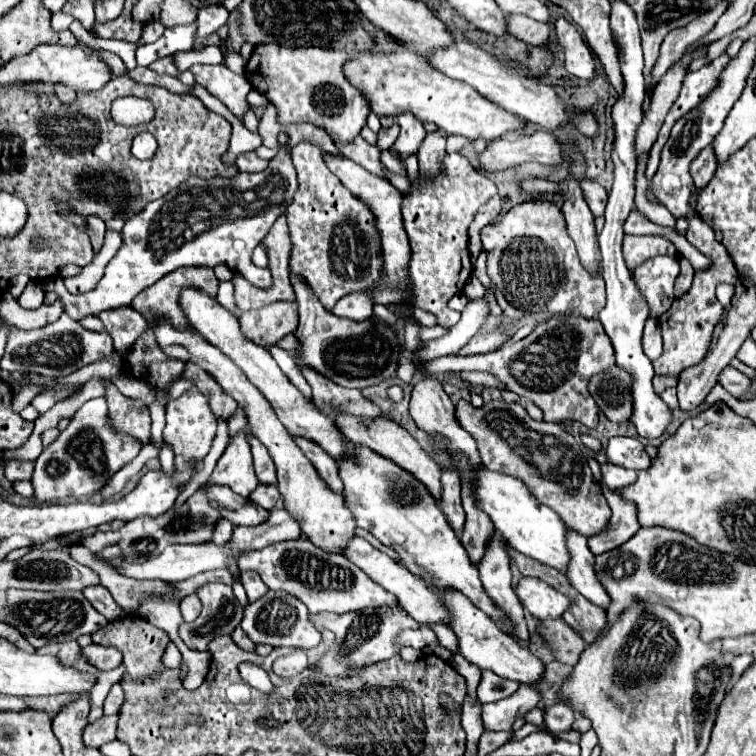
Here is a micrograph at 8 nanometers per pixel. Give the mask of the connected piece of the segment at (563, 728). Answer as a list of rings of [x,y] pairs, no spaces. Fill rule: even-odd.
[[[557,702],[545,710],[545,722],[547,722],[547,728],[555,734],[569,732],[575,722],[575,712],[567,704]]]

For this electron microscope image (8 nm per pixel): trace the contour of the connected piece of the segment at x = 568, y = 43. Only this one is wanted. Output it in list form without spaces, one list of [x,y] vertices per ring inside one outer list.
[[[559,18],[555,22],[555,28],[557,28],[557,40],[565,54],[567,72],[577,78],[591,80],[595,76],[595,62],[593,62],[593,54],[591,54],[589,46],[585,44],[583,36],[565,18]]]

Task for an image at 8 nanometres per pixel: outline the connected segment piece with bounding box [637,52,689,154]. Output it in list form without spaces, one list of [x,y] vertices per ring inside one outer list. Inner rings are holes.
[[[689,52],[681,58],[681,64],[677,64],[677,68],[671,68],[661,78],[657,88],[653,88],[653,92],[651,92],[651,108],[645,114],[641,128],[637,130],[637,154],[651,150],[653,140],[657,138],[657,132],[659,132],[669,108],[673,106],[673,102],[679,96],[681,82],[685,78],[687,66],[689,66]]]

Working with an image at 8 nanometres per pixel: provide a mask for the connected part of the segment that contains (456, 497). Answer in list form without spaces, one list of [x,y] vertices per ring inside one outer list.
[[[449,472],[441,474],[441,500],[439,508],[447,516],[447,522],[455,530],[455,534],[461,534],[465,524],[465,510],[461,506],[461,480],[457,476],[449,476]]]

